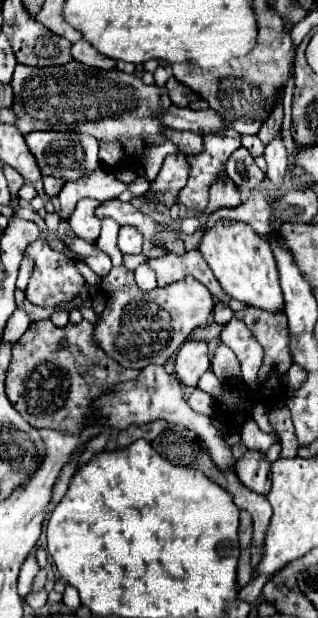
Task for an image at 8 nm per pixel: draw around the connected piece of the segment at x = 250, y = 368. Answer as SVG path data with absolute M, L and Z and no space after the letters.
M232 319L220 333L220 339L226 347L230 347L240 365L242 365L242 379L250 389L258 387L258 369L262 365L262 347L250 333L250 329L244 323L238 323L238 319Z

